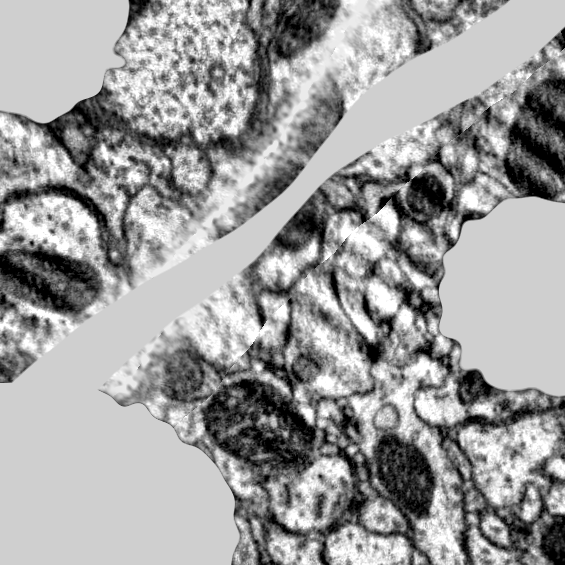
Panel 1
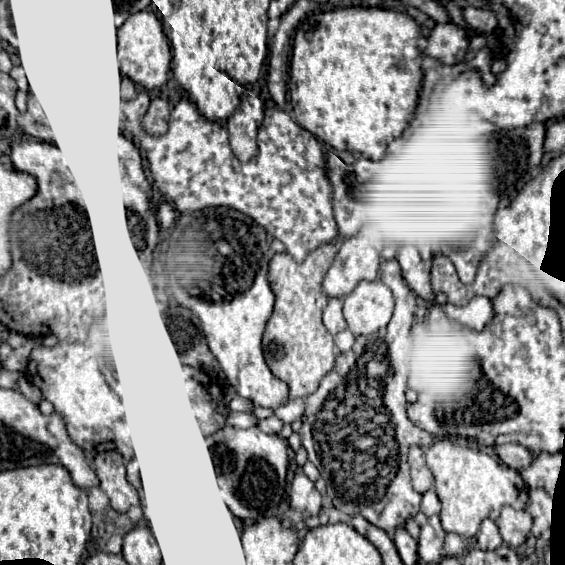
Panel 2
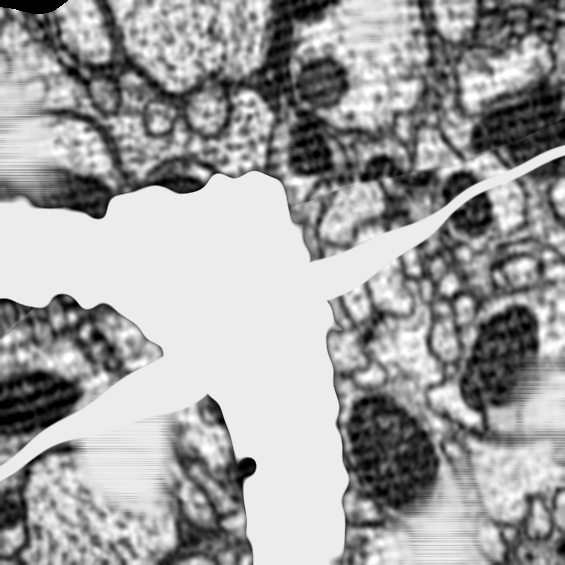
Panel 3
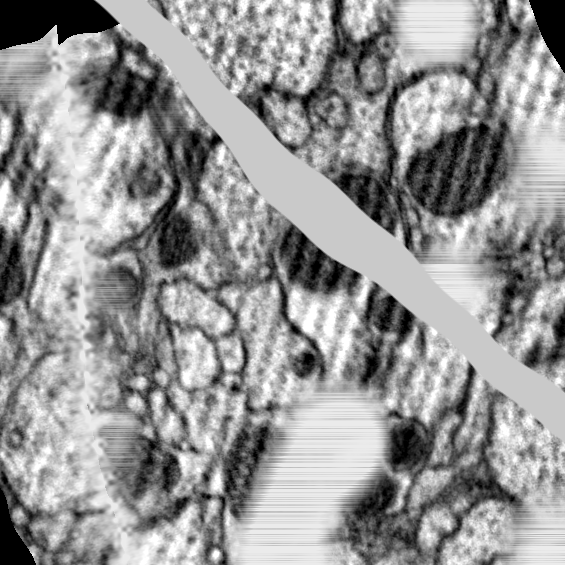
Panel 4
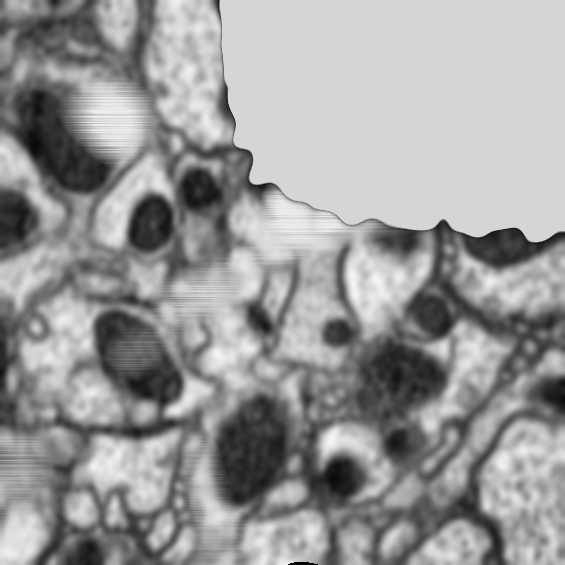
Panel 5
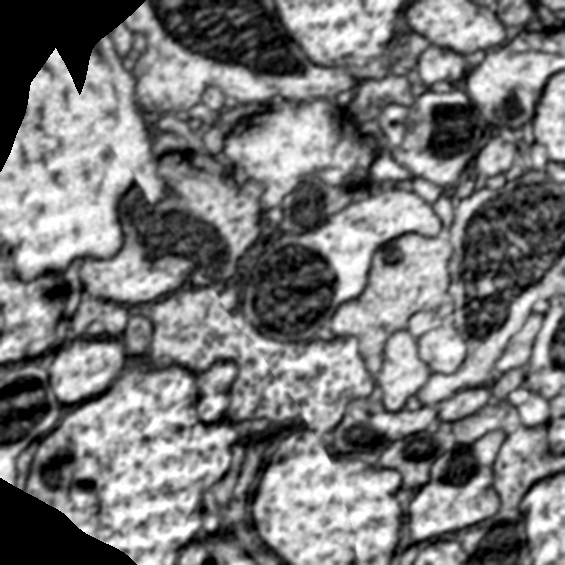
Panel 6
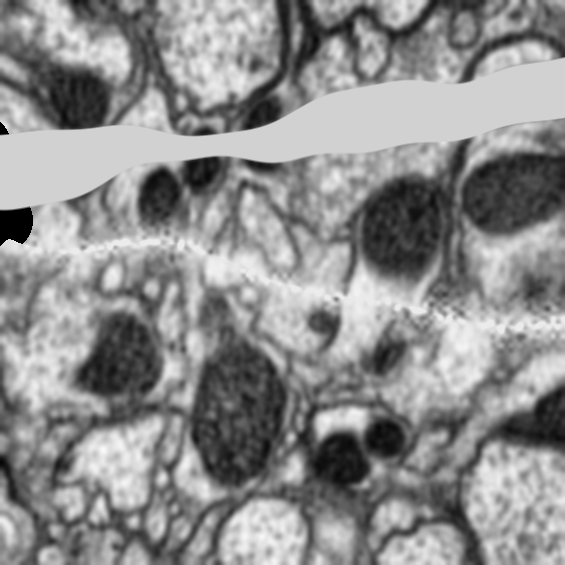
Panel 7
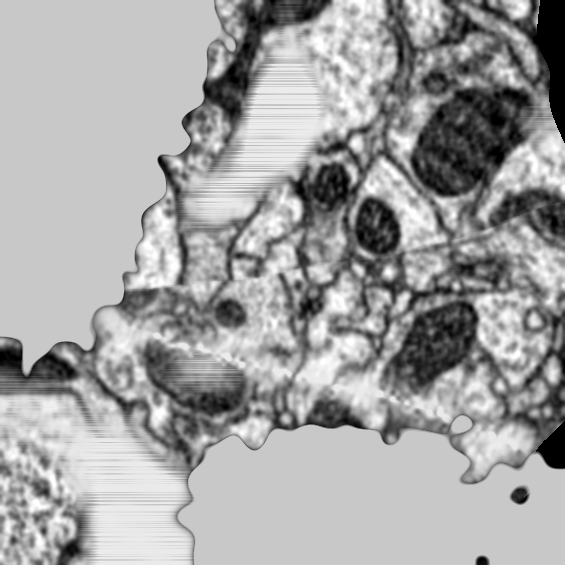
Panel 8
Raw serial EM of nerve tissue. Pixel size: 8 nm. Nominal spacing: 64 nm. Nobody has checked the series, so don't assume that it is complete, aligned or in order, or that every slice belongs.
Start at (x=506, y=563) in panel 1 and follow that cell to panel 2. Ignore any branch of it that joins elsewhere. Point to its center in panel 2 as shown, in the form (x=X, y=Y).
(x=407, y=546)

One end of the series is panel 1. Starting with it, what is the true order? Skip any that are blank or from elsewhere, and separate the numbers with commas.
1, 8, 5, 3, 4, 7, 2, 6

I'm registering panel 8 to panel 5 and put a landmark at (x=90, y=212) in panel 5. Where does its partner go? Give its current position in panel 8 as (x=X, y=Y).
(x=438, y=216)

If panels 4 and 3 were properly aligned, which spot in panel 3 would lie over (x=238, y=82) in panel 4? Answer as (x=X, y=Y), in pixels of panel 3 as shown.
(x=234, y=56)

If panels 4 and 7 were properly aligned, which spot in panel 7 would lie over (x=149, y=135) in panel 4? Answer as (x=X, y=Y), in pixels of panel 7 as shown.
(x=272, y=17)

